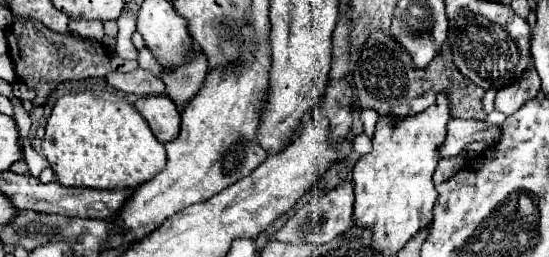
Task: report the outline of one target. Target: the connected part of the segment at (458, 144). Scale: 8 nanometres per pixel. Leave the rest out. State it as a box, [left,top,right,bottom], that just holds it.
[438,120,500,158]

